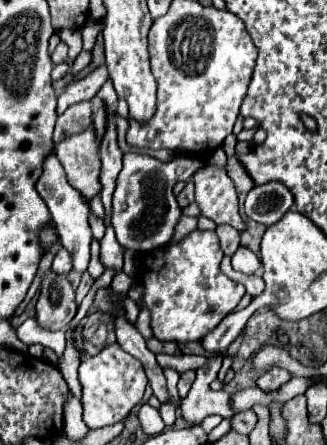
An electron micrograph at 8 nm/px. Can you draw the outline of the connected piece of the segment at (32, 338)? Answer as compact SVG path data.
M27 319L27 321L17 329L19 339L21 339L27 347L39 343L39 345L43 345L43 347L51 347L59 357L61 357L63 351L65 351L65 331L61 331L61 333L63 333L63 339L61 339L63 349L61 349L61 353L59 353L59 351L57 351L57 341L59 341L57 333L51 333L51 331L39 327L39 323L37 323L35 319Z

